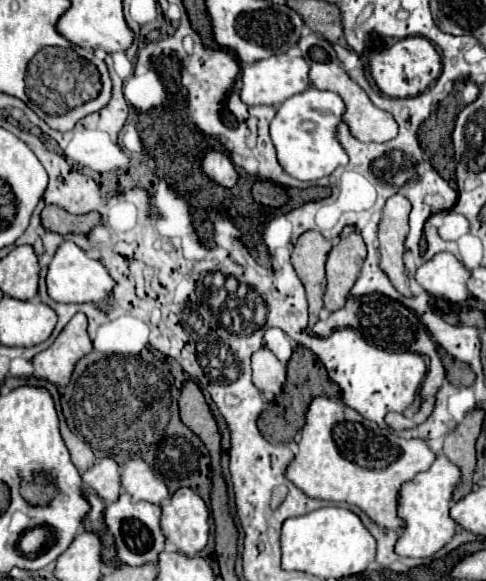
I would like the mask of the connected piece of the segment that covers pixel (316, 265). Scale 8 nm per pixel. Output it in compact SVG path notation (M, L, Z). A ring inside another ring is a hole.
M306 231L298 237L292 251L292 265L306 287L306 297L310 305L310 323L318 321L322 309L322 295L326 291L326 273L324 263L326 255L332 249L332 243L322 237L318 231Z

